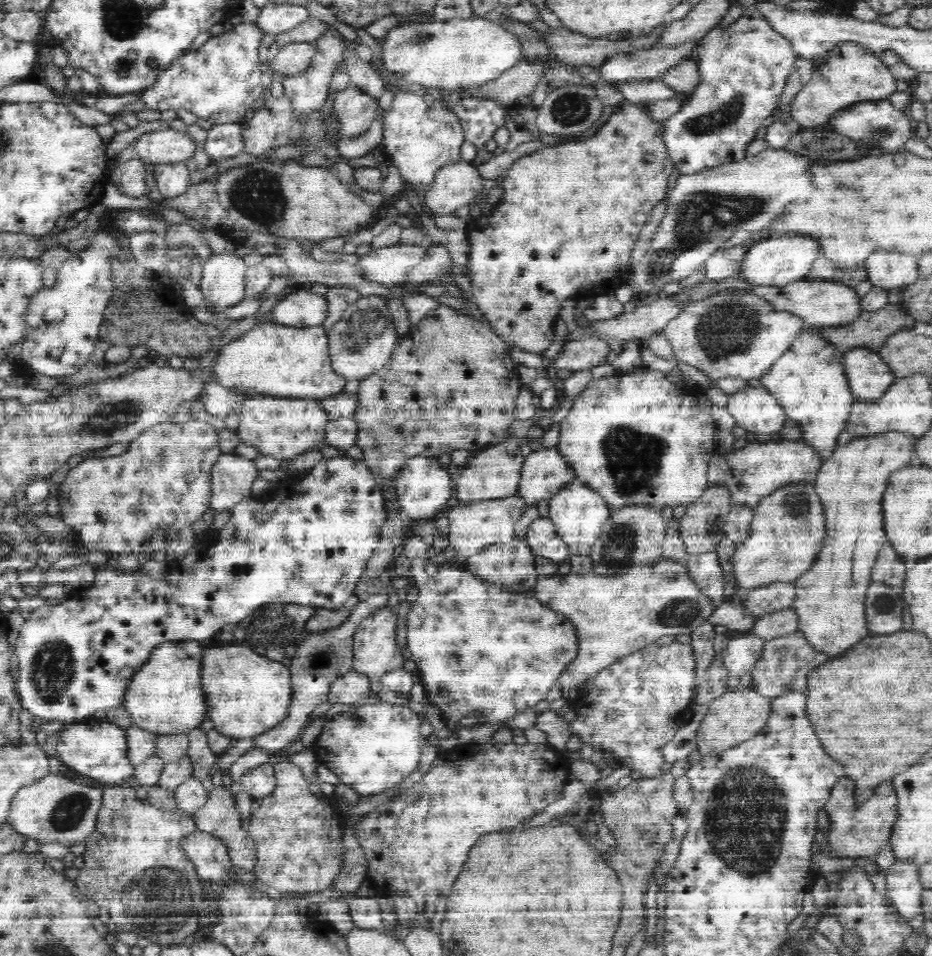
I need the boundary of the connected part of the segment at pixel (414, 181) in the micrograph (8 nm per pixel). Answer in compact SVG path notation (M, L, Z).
M396 90L396 96L384 112L383 137L377 148L390 158L402 182L422 193L433 187L442 168L462 162L460 148L464 141L462 123L449 105L438 100L427 104L414 92Z

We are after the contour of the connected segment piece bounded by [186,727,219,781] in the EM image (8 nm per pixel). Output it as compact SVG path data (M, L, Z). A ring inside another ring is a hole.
M193 728L189 733L190 748L186 757L190 759L192 765L192 776L195 779L203 780L212 772L214 764L218 762L219 754L212 752L206 741L204 731L199 728Z

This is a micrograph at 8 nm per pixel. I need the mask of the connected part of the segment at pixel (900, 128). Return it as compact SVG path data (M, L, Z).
M889 97L855 104L834 117L828 127L834 128L846 136L872 141L876 139L876 141L880 141L880 148L876 148L876 152L884 153L902 149L904 142L908 140L908 136L912 135L910 118L903 110L898 110Z

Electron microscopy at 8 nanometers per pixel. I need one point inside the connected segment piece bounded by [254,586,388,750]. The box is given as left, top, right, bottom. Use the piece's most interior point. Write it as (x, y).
(321, 656)

